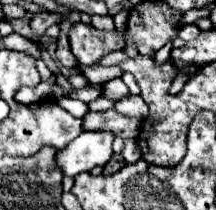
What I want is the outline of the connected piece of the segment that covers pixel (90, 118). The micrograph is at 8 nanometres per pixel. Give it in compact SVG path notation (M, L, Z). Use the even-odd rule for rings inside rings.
M108 109L102 113L90 113L88 111L82 117L82 129L84 131L106 131L106 133L112 133L112 135L122 137L122 139L138 137L140 125L142 125L140 119L124 117L124 115L116 113L116 109Z

